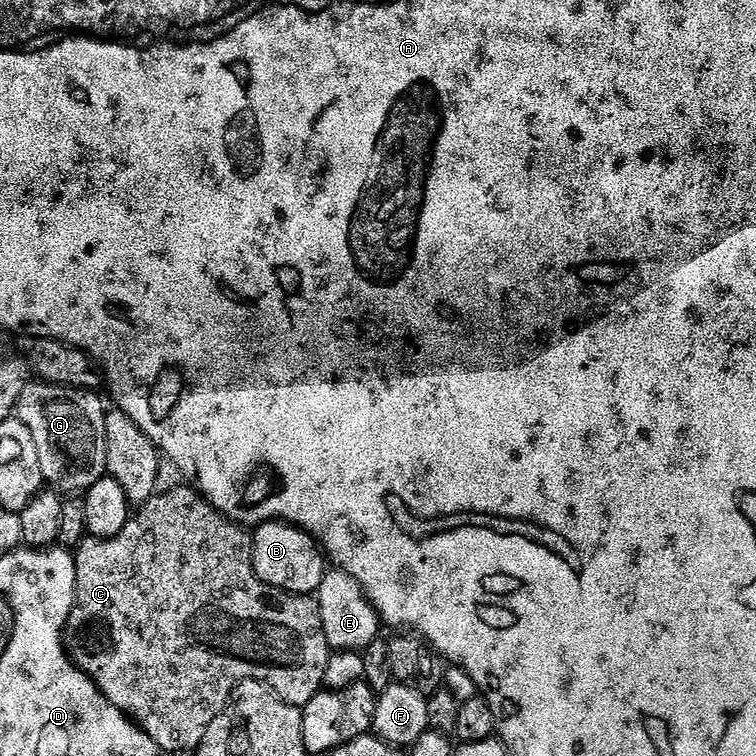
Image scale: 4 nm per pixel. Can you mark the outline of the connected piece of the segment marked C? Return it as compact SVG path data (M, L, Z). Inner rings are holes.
M191 486L173 487L166 493L155 495L151 500L144 501L143 504L139 505L137 512L140 513L138 513L137 516L135 513L135 515L128 519L126 526L114 538L110 538L109 540L94 540L91 538L85 539L85 544L82 545L77 552L74 552L74 559L76 561L76 601L72 603L72 612L68 615L68 621L64 624L64 634L62 637L64 642L64 651L67 653L69 660L71 660L72 663L79 668L80 671L83 672L84 675L87 676L97 688L100 689L104 699L107 700L109 704L113 704L116 709L119 712L124 713L129 720L139 724L140 729L142 729L142 731L144 731L147 736L151 738L161 753L191 753L195 750L198 745L200 745L202 738L206 734L206 726L210 726L210 722L214 722L215 719L222 716L222 713L224 712L222 710L224 708L224 703L228 700L228 695L230 695L231 692L243 682L243 680L257 680L258 683L265 684L268 688L273 688L273 690L276 691L273 693L275 693L283 704L289 704L292 708L299 708L303 710L303 708L305 708L314 697L316 697L316 693L321 691L322 674L326 670L326 662L328 661L328 657L330 655L330 649L328 647L328 643L326 642L326 638L324 637L324 628L320 622L319 603L317 603L312 596L293 596L286 592L277 592L274 588L267 588L259 579L257 579L256 576L252 574L246 574L246 576L252 576L249 581L238 582L238 578L236 578L236 576L234 576L234 572L232 572L234 568L228 568L228 564L232 564L232 560L234 560L234 558L240 558L240 555L242 555L242 553L246 550L245 529L239 525L233 524L231 521L228 521L224 516L221 516L220 513L217 512L212 505L209 504L208 501L196 491L195 488Z

